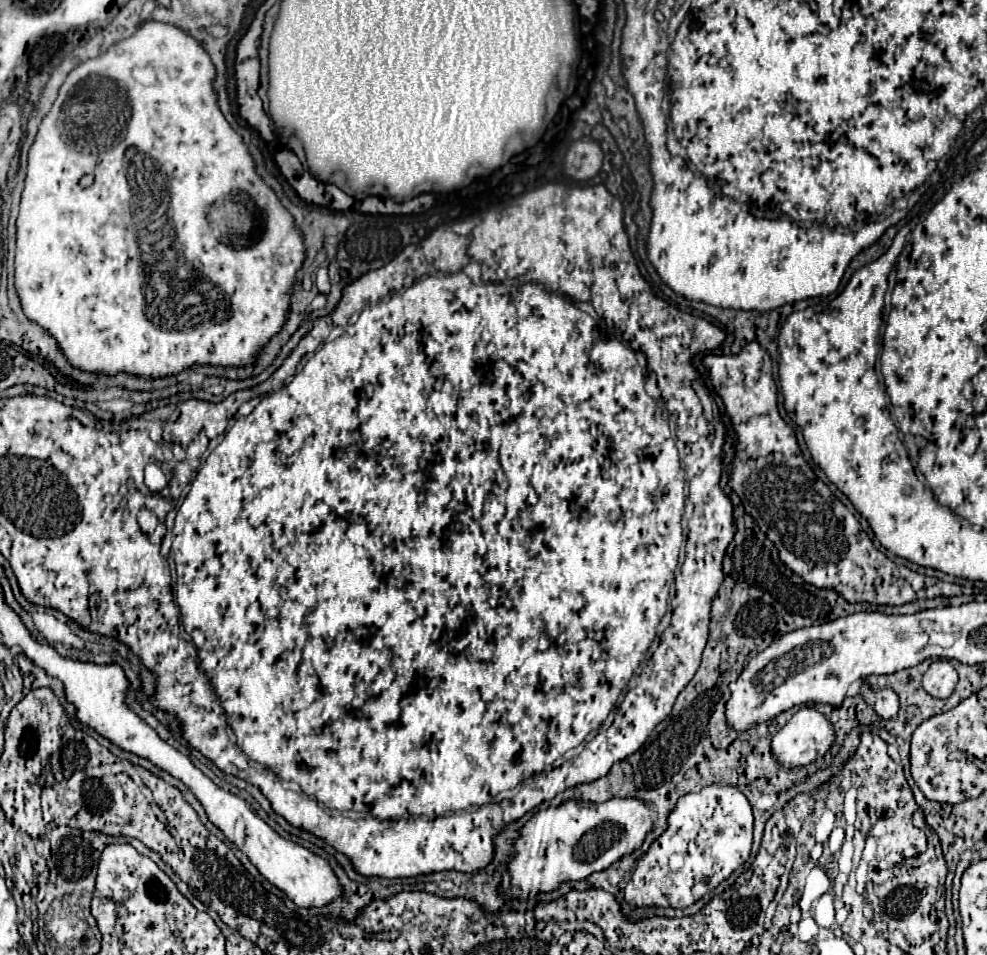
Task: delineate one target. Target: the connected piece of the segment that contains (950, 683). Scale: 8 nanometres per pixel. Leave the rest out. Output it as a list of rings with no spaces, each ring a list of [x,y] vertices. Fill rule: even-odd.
[[[935,660],[923,674],[923,688],[933,698],[949,698],[956,688],[958,678],[956,669],[947,660]]]

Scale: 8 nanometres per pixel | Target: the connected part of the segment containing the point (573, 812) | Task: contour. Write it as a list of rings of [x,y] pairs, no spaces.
[[[611,798],[603,804],[567,800],[559,806],[539,810],[523,826],[523,836],[515,842],[517,856],[505,872],[513,884],[507,896],[527,898],[537,892],[551,892],[561,882],[583,880],[593,872],[601,872],[639,850],[651,830],[653,810],[643,798]]]

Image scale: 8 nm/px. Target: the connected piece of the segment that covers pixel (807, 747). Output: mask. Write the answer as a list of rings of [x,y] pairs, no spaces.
[[[815,708],[799,710],[773,738],[771,750],[785,768],[811,764],[833,744],[832,724]]]

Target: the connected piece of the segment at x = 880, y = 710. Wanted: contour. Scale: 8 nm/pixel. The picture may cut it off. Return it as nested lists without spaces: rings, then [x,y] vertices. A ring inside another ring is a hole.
[[[863,680],[863,684],[861,684],[861,696],[867,698],[871,708],[883,720],[891,720],[899,712],[899,696],[891,688],[875,688],[875,686],[871,686],[871,684],[867,684]]]

